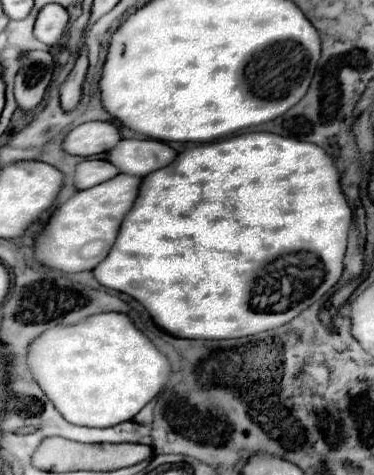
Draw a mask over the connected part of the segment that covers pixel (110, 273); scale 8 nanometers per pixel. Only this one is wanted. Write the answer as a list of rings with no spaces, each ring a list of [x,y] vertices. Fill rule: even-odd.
[[[249,132],[249,134],[231,136],[227,140],[219,140],[213,144],[187,148],[177,156],[177,160],[173,164],[169,164],[167,168],[161,168],[159,172],[151,172],[151,176],[143,178],[139,196],[137,196],[131,212],[125,216],[125,220],[121,224],[115,248],[111,248],[107,260],[103,260],[103,264],[99,264],[93,270],[93,274],[103,286],[125,292],[131,298],[135,298],[151,314],[151,318],[155,320],[155,324],[159,324],[159,328],[163,328],[165,332],[169,332],[171,336],[177,336],[177,338],[223,340],[243,338],[243,336],[279,328],[279,326],[291,322],[295,316],[299,316],[311,304],[315,304],[317,298],[321,298],[325,292],[329,292],[341,278],[347,238],[349,238],[349,230],[353,226],[353,210],[349,208],[349,204],[345,200],[339,180],[341,180],[341,174],[339,174],[333,158],[321,146],[315,146],[311,142],[303,142],[297,138],[285,138],[285,136],[271,134],[271,132]],[[247,316],[271,316],[271,320],[247,320]]]

